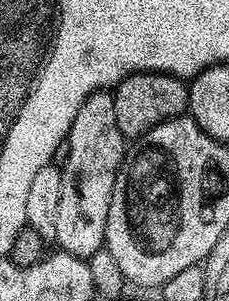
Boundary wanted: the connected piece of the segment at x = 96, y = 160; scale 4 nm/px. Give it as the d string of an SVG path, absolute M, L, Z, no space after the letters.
M107 89L92 92L91 95L85 97L81 107L77 109L77 115L73 117L73 125L65 140L67 160L61 163L61 197L57 197L57 213L55 214L57 233L54 242L58 250L67 251L79 259L87 259L93 253L97 253L97 249L105 246L111 194L113 185L117 181L119 167L123 163L124 150L125 137L121 129L117 129L114 94Z

